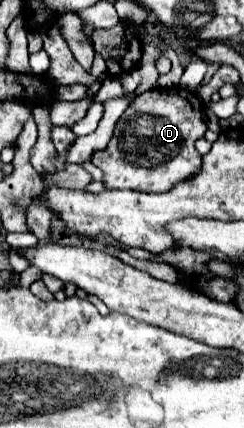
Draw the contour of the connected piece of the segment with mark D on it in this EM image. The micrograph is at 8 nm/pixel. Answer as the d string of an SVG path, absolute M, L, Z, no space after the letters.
M154 88L140 94L120 116L108 146L92 156L92 164L104 172L108 190L166 192L172 184L194 176L202 164L194 142L206 132L206 110L198 96L186 88Z

